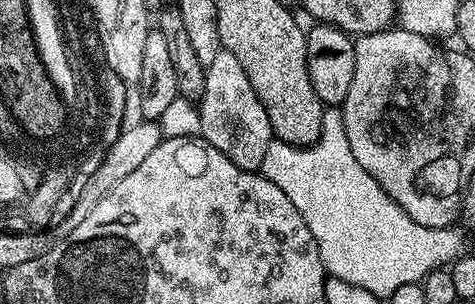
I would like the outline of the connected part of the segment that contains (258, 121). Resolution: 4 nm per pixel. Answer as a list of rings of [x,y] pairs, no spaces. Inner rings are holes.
[[[222,49],[213,64],[205,69],[205,88],[197,106],[199,134],[213,144],[213,148],[229,156],[229,160],[233,160],[233,164],[242,170],[258,171],[265,160],[265,148],[269,148],[273,135],[269,116],[265,116],[265,108],[257,100],[257,92],[253,92],[253,84],[249,84],[245,68],[241,68],[233,52]]]

